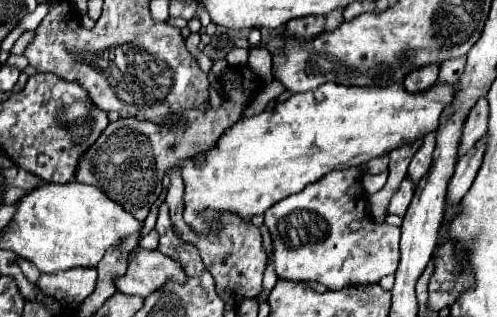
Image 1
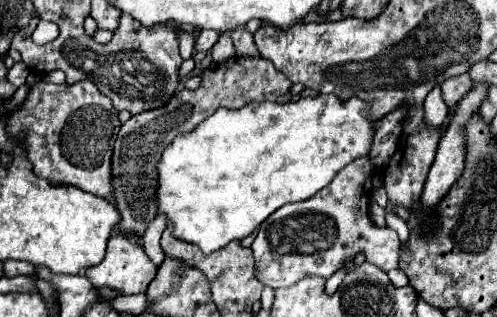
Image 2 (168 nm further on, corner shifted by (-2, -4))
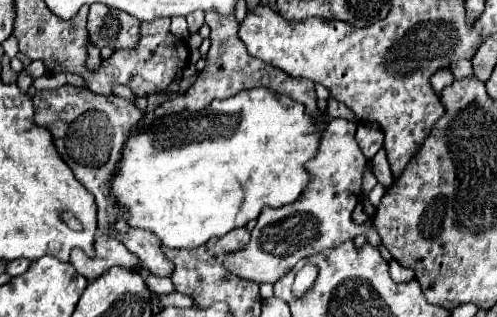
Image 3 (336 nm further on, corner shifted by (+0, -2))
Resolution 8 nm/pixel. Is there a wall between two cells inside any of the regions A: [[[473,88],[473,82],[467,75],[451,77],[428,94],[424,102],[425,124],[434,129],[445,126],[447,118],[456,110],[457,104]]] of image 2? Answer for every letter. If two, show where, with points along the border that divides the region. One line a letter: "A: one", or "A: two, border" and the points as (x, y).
A: two, border (441, 85), (440, 93), (450, 114)

